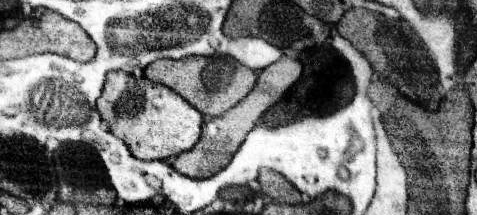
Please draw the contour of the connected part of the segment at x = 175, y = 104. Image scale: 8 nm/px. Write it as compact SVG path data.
M110 72L104 92L96 102L100 116L110 124L112 134L124 140L140 160L168 160L190 150L200 138L202 114L180 94L148 78L136 78L128 72Z

